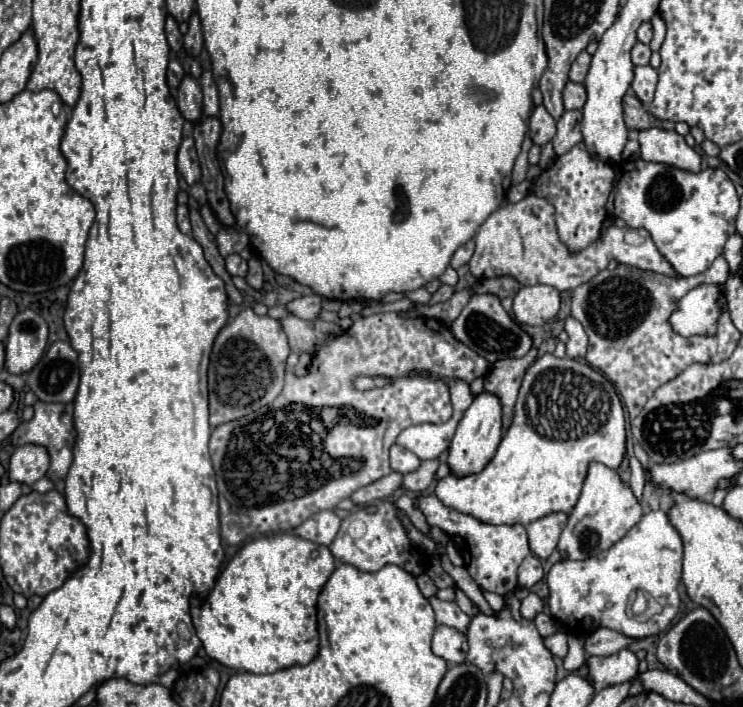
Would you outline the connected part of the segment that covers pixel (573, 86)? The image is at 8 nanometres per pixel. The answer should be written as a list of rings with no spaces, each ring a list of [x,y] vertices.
[[[567,82],[565,84],[565,90],[563,90],[565,110],[581,110],[585,100],[587,100],[587,92],[585,92],[583,84],[579,84],[579,82]]]

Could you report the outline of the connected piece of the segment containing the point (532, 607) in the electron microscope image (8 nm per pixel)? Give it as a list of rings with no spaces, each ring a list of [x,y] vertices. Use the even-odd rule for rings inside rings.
[[[531,592],[527,598],[521,600],[521,618],[533,620],[541,610],[543,610],[543,602],[535,592]]]

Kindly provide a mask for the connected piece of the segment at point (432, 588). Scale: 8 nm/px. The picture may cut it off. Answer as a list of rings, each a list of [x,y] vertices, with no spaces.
[[[419,574],[419,576],[417,576],[417,586],[421,588],[421,594],[423,594],[425,598],[437,594],[437,586],[433,584],[433,580],[431,580],[427,574]]]

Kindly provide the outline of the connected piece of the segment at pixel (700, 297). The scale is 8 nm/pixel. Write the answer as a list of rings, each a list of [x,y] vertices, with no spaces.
[[[703,284],[701,288],[691,290],[677,306],[677,312],[671,316],[673,330],[681,336],[695,334],[713,334],[717,326],[717,316],[721,308],[717,308],[719,288],[713,284]]]

